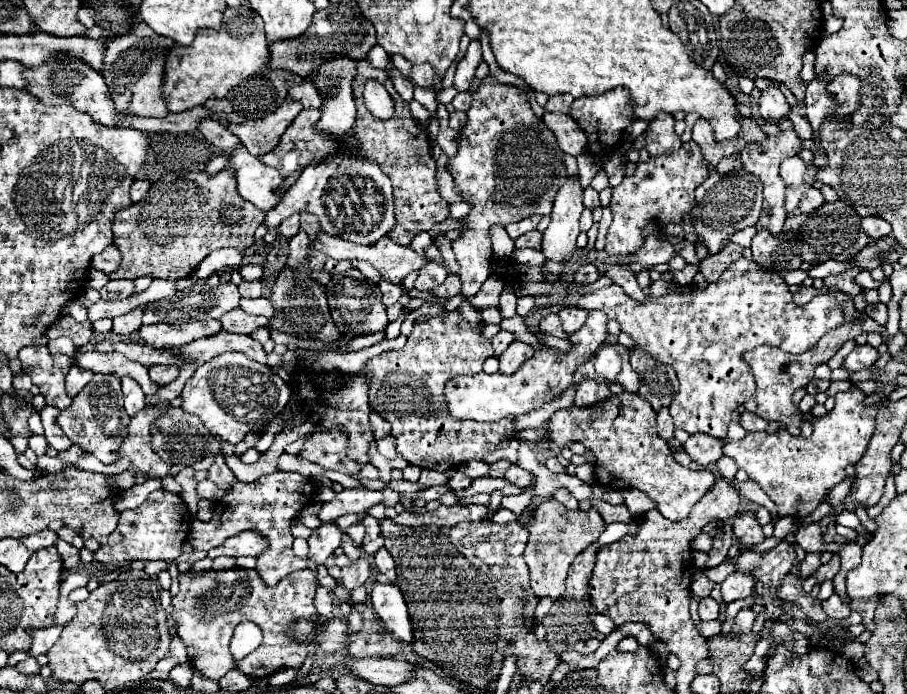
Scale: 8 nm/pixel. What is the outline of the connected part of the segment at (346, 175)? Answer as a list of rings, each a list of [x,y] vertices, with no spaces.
[[[351,155],[331,157],[323,163],[305,167],[295,185],[285,193],[283,201],[267,211],[263,223],[267,229],[273,229],[297,211],[317,215],[327,235],[335,235],[359,245],[373,245],[391,231],[391,225],[395,225],[391,179],[387,179],[379,165],[371,163],[369,159]]]

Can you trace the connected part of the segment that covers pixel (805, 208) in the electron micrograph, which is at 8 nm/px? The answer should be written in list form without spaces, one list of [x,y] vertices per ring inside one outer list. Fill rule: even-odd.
[[[811,189],[811,191],[807,191],[807,195],[801,199],[799,209],[801,209],[801,213],[811,213],[811,211],[819,209],[823,203],[825,203],[825,199],[823,199],[821,191],[819,191],[819,189]]]

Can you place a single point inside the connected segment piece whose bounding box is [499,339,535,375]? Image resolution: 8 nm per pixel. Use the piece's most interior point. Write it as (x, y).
(517, 352)

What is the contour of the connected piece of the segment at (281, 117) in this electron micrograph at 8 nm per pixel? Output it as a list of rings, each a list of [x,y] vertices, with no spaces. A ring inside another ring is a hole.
[[[285,99],[283,105],[273,113],[273,117],[259,119],[257,123],[241,123],[231,125],[229,129],[241,139],[241,143],[247,147],[247,151],[255,157],[261,157],[275,149],[285,129],[291,125],[291,121],[301,113],[303,105],[299,105],[293,99]]]

